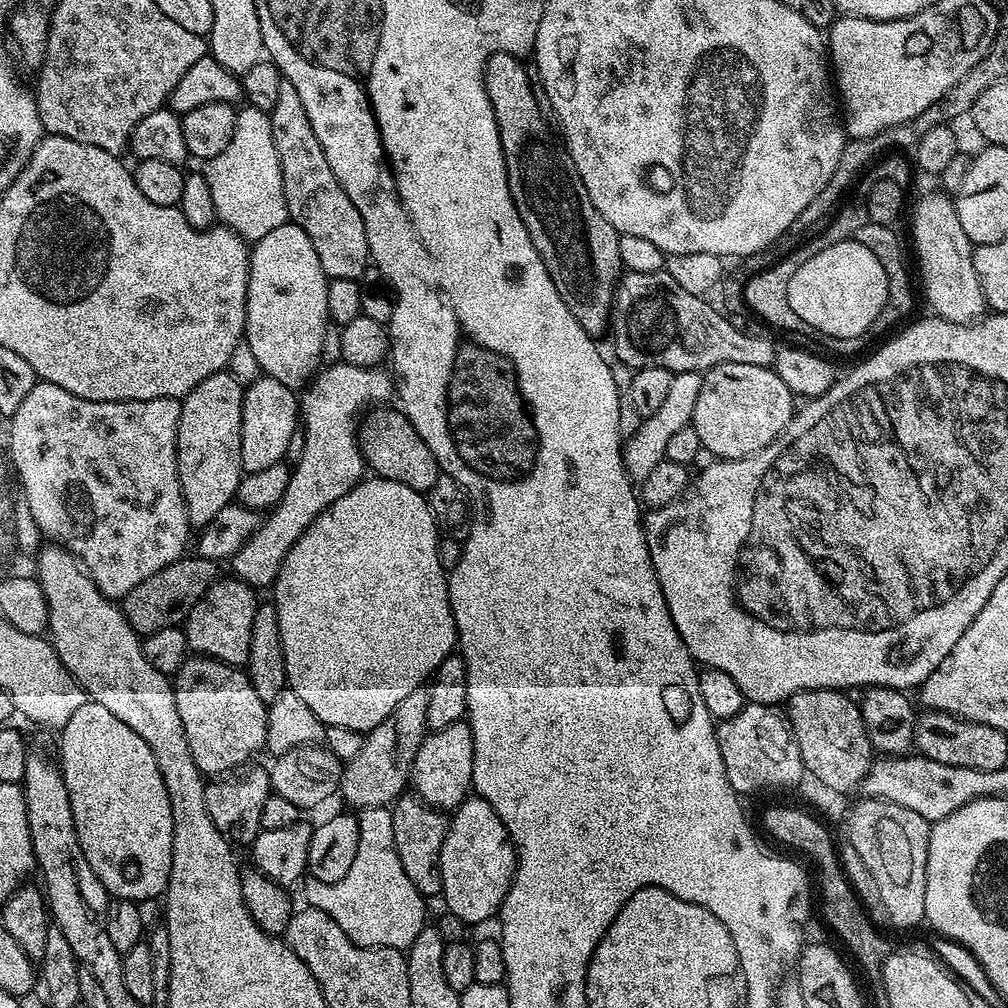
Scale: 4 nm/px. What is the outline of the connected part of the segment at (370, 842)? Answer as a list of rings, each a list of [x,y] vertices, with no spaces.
[[[366,808],[359,813],[360,833],[358,834],[358,854],[346,873],[346,878],[339,882],[318,882],[311,878],[305,879],[304,901],[309,908],[322,910],[322,914],[330,914],[338,926],[358,946],[363,948],[411,948],[414,938],[426,927],[424,920],[425,897],[414,890],[410,878],[406,878],[406,870],[402,870],[402,862],[398,859],[398,850],[394,846],[394,822],[388,808]]]

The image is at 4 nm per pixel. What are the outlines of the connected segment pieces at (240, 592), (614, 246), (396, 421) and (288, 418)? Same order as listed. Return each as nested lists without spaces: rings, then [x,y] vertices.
[[[217,579],[188,612],[182,627],[188,635],[188,647],[193,653],[208,656],[223,664],[247,665],[250,654],[250,630],[254,626],[254,610],[258,603],[257,589],[245,580]]]
[[[498,52],[489,57],[484,67],[484,85],[490,98],[490,106],[494,110],[494,118],[498,122],[510,194],[530,234],[530,242],[534,242],[534,250],[538,250],[558,294],[562,294],[562,302],[566,302],[570,314],[578,318],[582,330],[586,330],[593,338],[600,338],[603,332],[605,335],[609,331],[616,285],[622,275],[618,254],[621,235],[614,230],[614,226],[610,226],[610,222],[606,222],[606,218],[602,218],[602,214],[598,214],[594,202],[590,202],[590,194],[586,194],[586,186],[582,186],[582,178],[574,162],[548,133],[548,120],[544,117],[545,109],[542,107],[541,97],[538,92],[536,97],[532,80],[524,65],[525,61],[514,54]]]
[[[380,406],[363,417],[358,428],[360,453],[364,456],[365,465],[371,471],[373,468],[376,471],[373,473],[379,479],[402,482],[402,486],[410,486],[410,490],[426,494],[442,474],[440,463],[434,458],[434,454],[430,454],[430,446],[422,442],[418,430],[414,430],[403,411],[393,408]]]
[[[260,374],[257,377],[244,390],[240,431],[240,463],[244,472],[266,470],[266,466],[281,463],[292,444],[292,435],[298,432],[297,393],[272,376]]]

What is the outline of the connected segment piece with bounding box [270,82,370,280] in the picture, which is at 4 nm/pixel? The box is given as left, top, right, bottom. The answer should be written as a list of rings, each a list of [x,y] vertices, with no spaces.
[[[286,82],[279,88],[278,102],[274,102],[270,115],[289,221],[306,230],[306,238],[310,238],[318,253],[318,262],[322,262],[325,276],[333,280],[360,280],[370,268],[362,214],[358,214],[358,206],[350,202],[350,194],[342,190],[342,182],[334,178],[334,170],[330,170],[330,162],[326,162],[326,154],[322,151],[322,142],[318,142],[314,135],[314,126],[310,126],[310,118],[306,118],[302,98],[298,98],[298,90],[294,90],[294,86]]]

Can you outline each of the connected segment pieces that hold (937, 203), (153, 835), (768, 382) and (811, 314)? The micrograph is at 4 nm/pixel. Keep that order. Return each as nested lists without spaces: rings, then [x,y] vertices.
[[[940,190],[935,191],[929,196],[922,197],[912,212],[912,244],[916,247],[916,260],[920,263],[920,280],[924,283],[924,296],[939,319],[949,320],[955,324],[971,324],[981,319],[986,312],[982,286],[978,282],[978,274],[974,274],[974,245],[970,238],[966,238],[962,222],[958,222],[958,210],[953,197]]]
[[[85,702],[70,717],[64,728],[59,729],[60,756],[58,767],[64,775],[66,790],[70,794],[70,810],[74,814],[74,826],[82,854],[90,862],[90,870],[98,874],[109,894],[121,900],[156,900],[165,895],[170,878],[170,862],[174,846],[174,814],[170,814],[170,794],[166,794],[166,782],[158,770],[150,746],[122,722],[114,718],[106,706]]]
[[[719,364],[703,373],[702,394],[694,406],[691,428],[698,430],[700,447],[705,453],[713,452],[713,457],[721,460],[737,460],[754,454],[783,434],[784,428],[792,421],[794,411],[791,408],[792,391],[778,378],[772,368],[746,366],[745,364]]]
[[[854,238],[834,242],[834,246],[816,252],[790,278],[788,301],[790,310],[821,337],[864,336],[870,325],[880,319],[880,311],[888,302],[886,271],[873,251]]]

